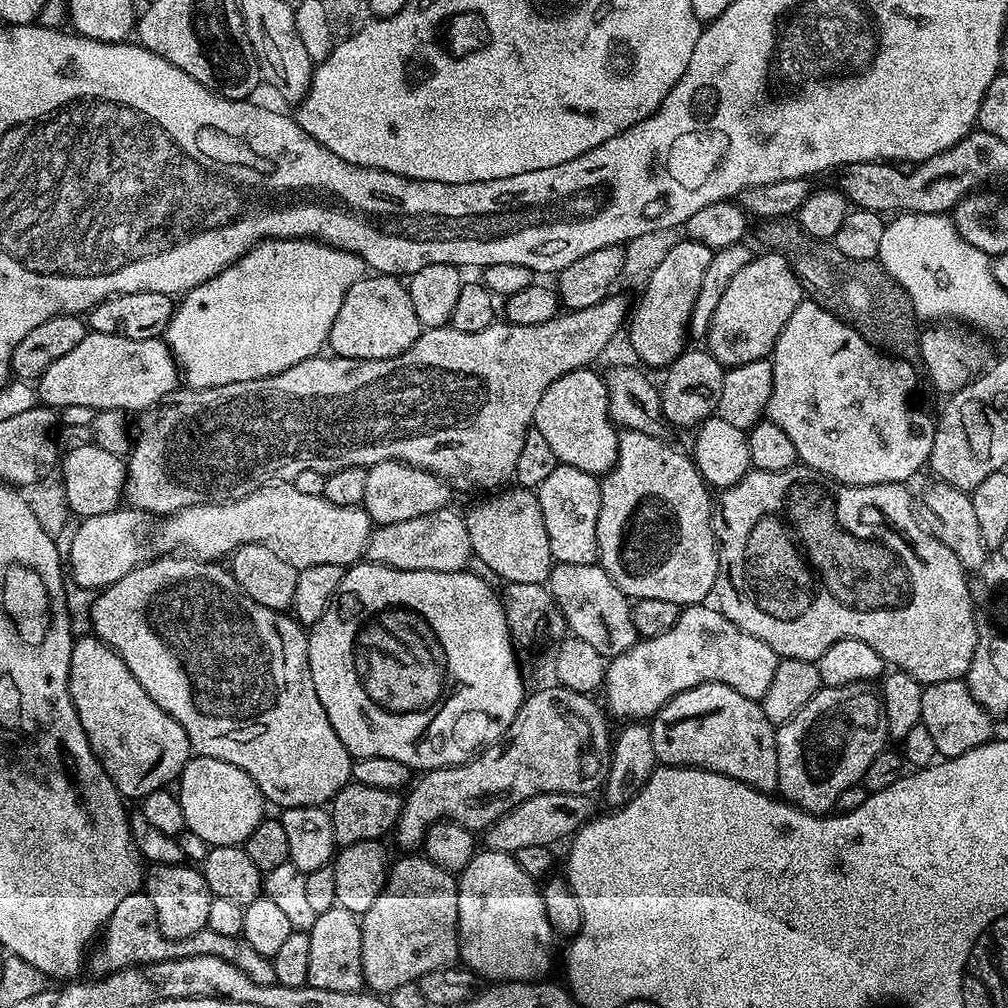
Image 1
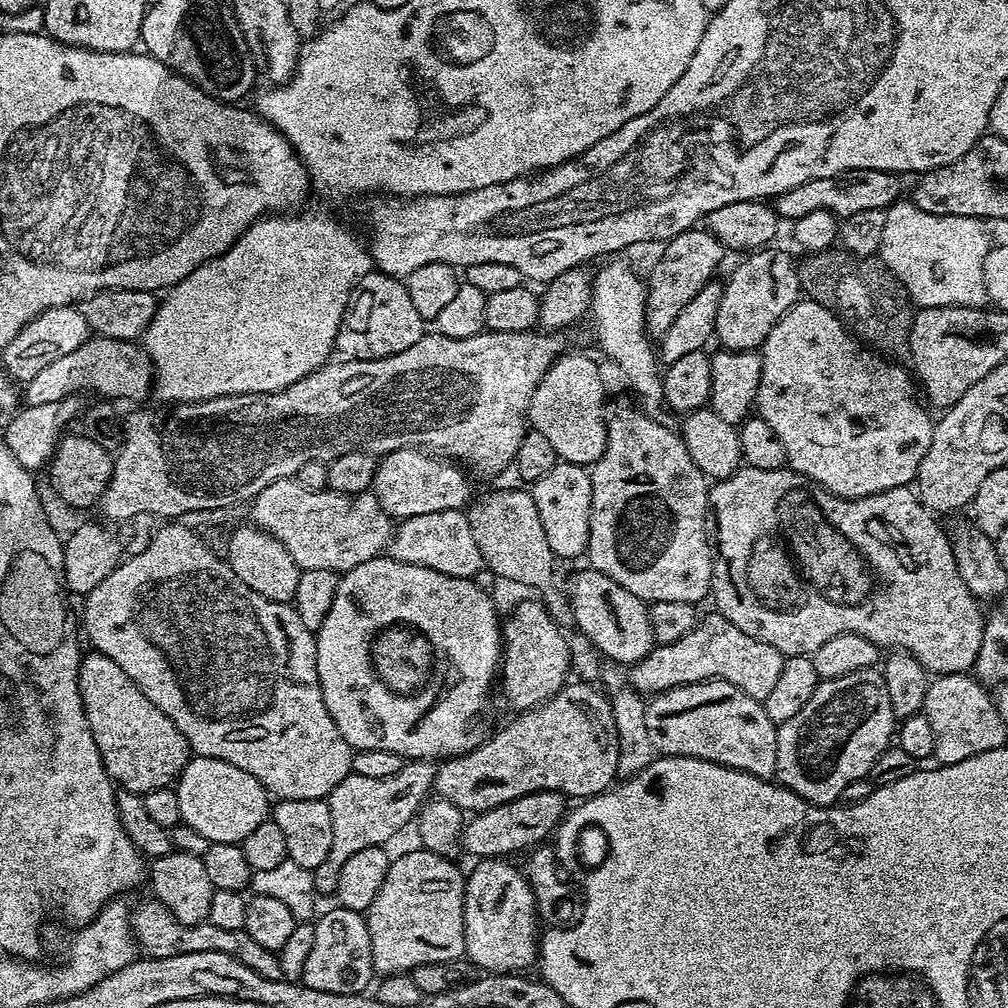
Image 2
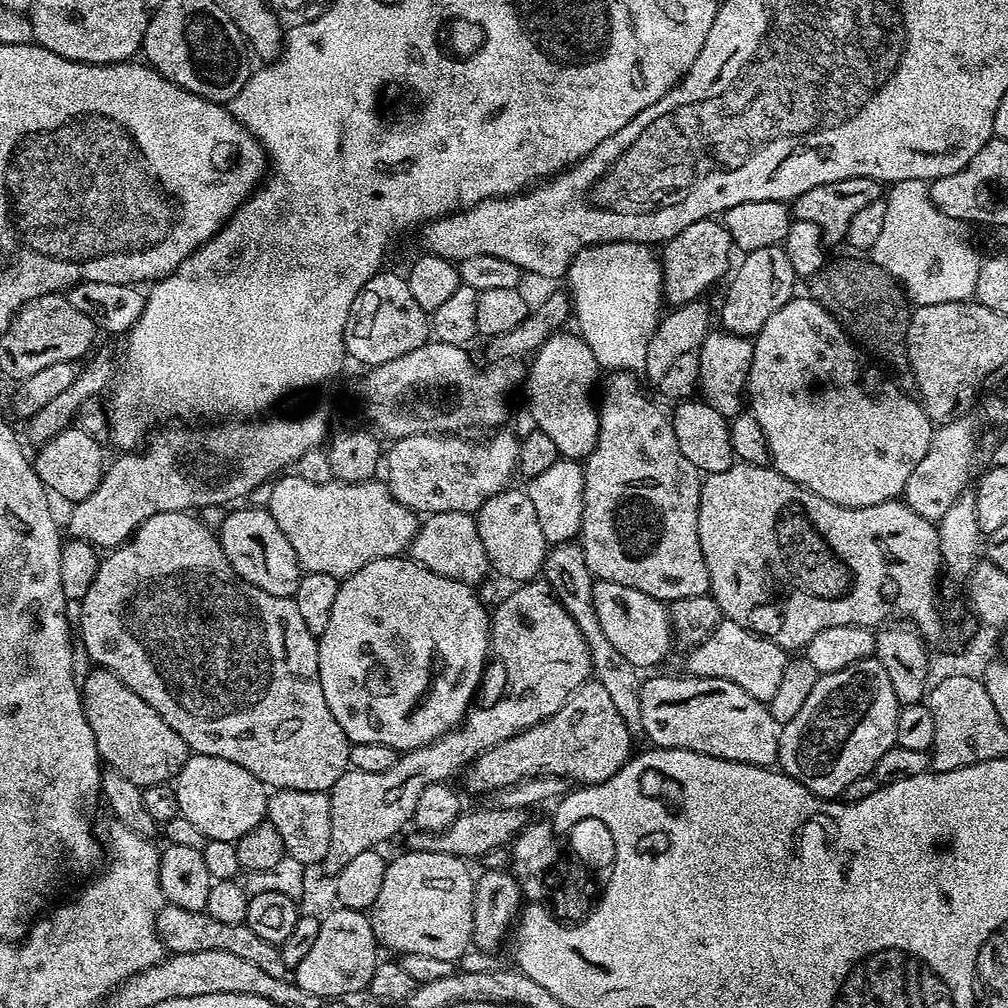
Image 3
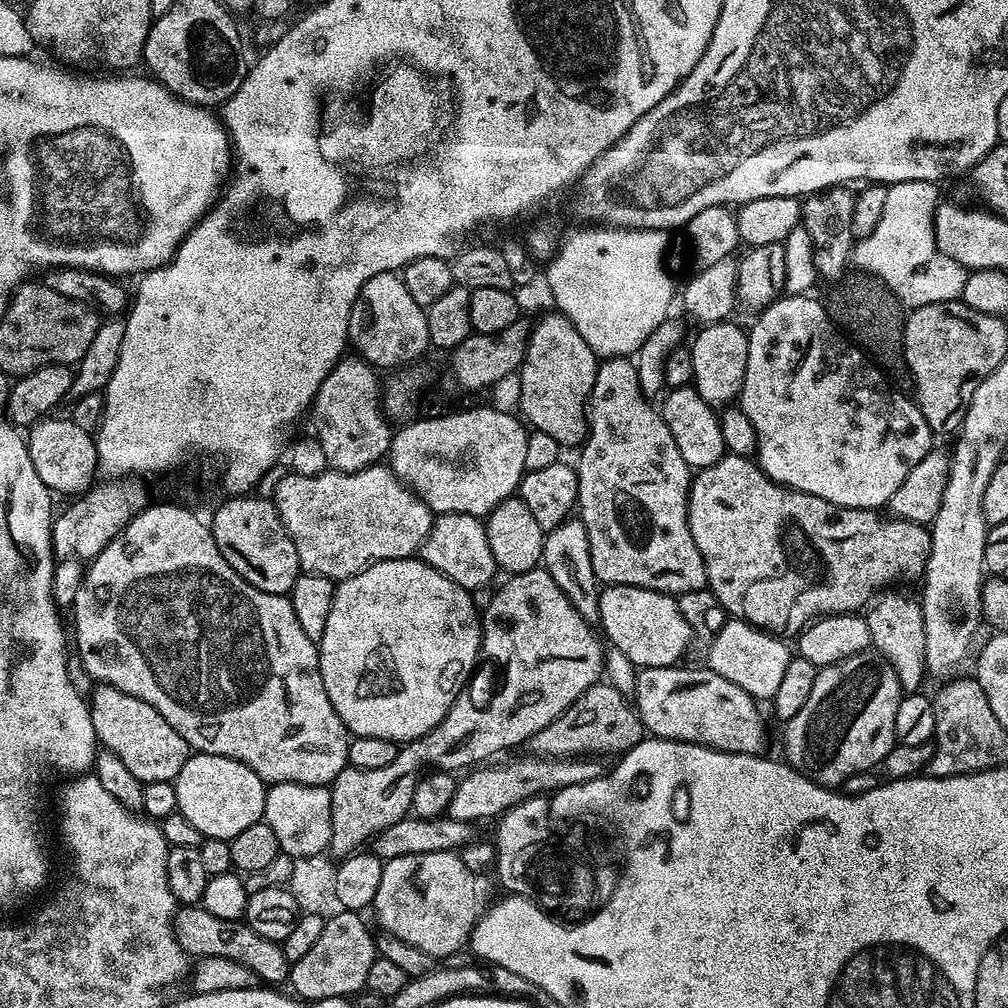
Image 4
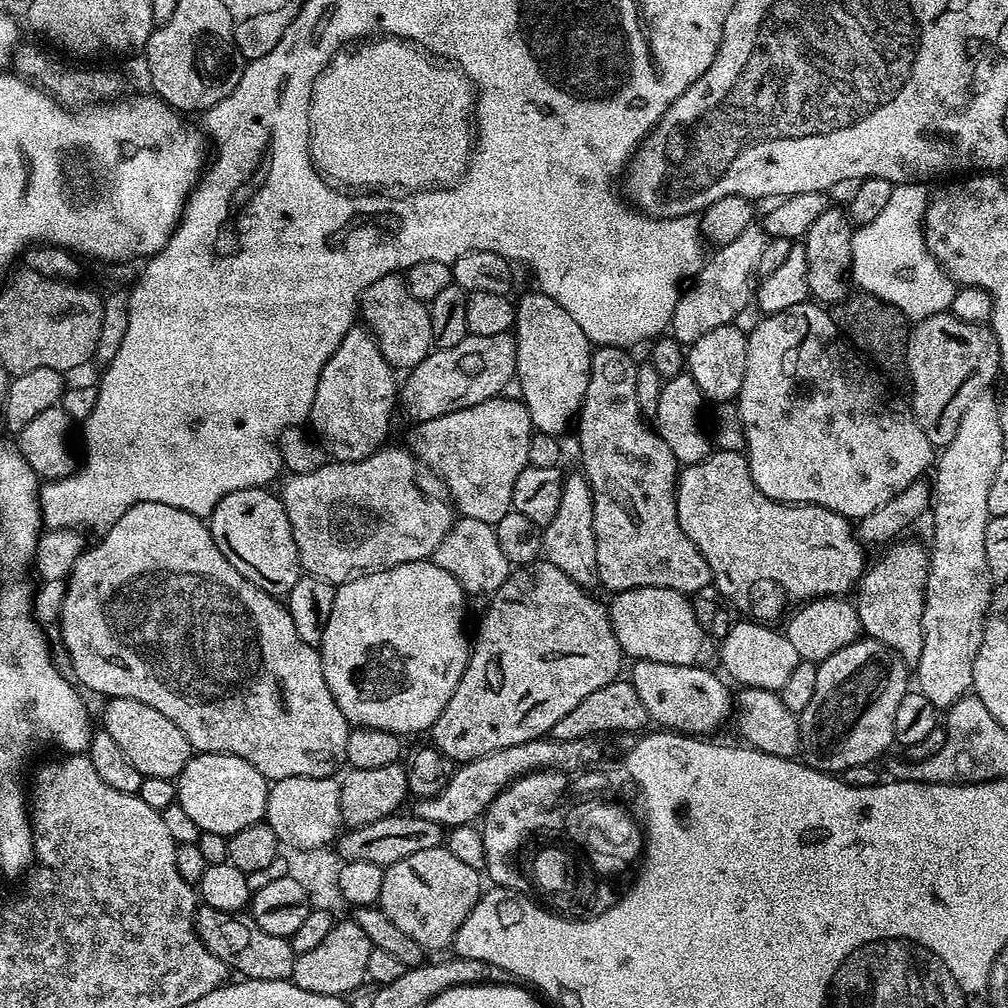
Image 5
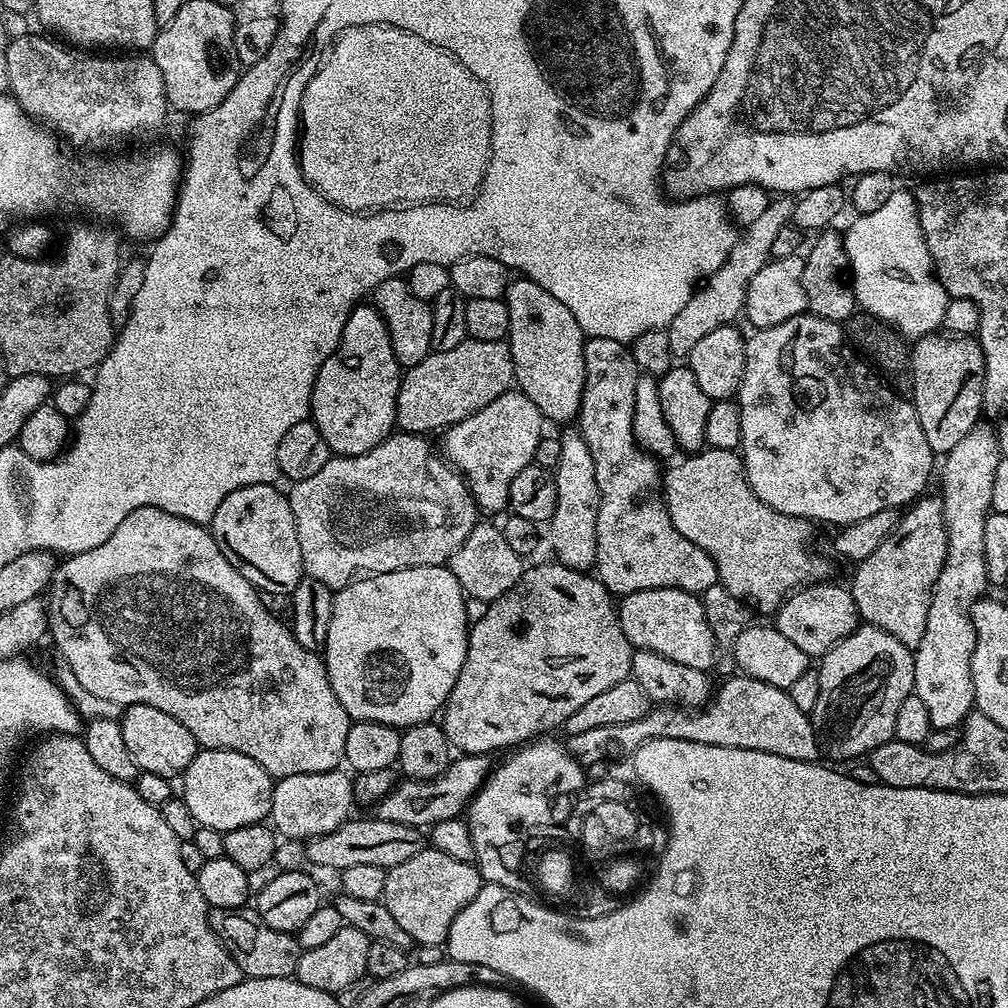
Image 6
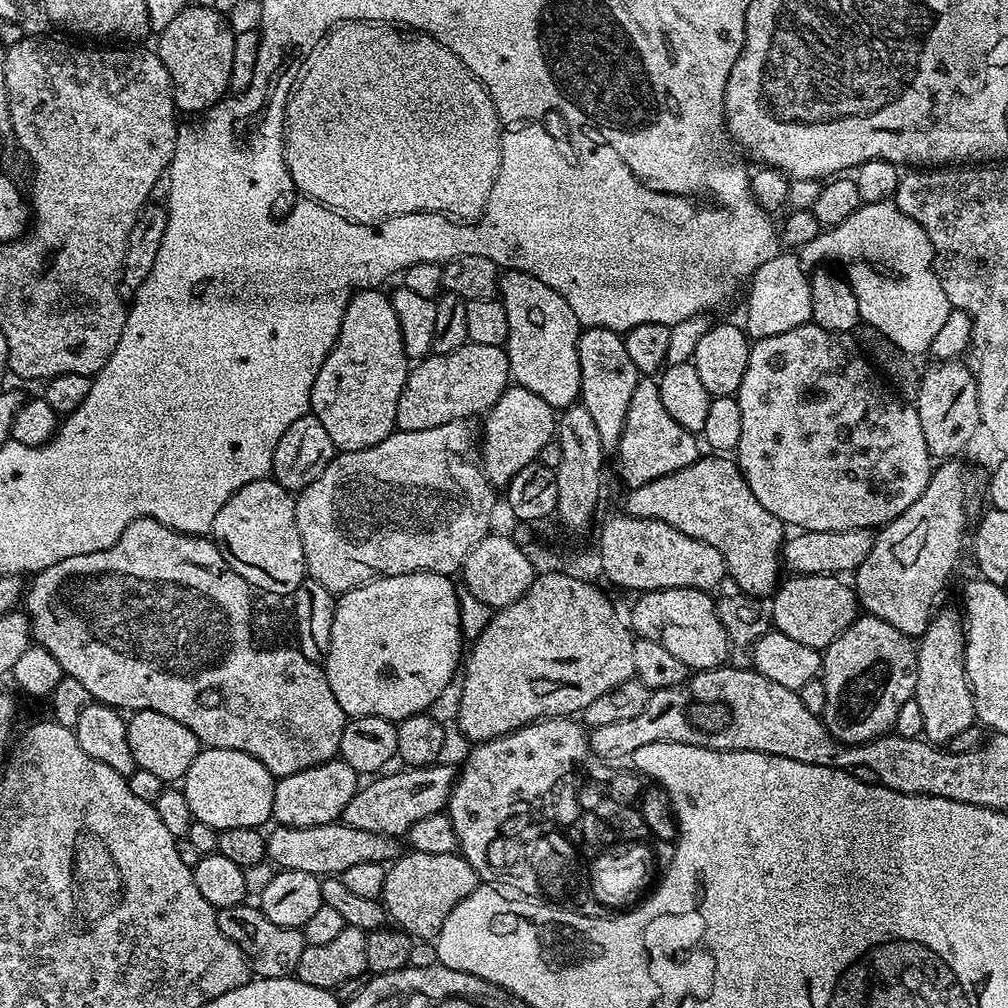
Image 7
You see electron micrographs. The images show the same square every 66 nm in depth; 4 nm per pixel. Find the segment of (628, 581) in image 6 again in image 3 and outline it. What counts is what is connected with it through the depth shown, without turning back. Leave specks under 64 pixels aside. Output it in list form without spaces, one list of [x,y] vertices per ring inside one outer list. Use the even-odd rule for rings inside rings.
[[[609,371],[607,376],[608,381],[605,382],[604,389],[602,389],[602,384],[598,392],[598,411],[600,413],[598,442],[594,446],[594,450],[583,461],[584,505],[582,506],[582,526],[580,527],[578,545],[585,556],[586,566],[596,580],[618,582],[622,586],[634,586],[634,590],[642,590],[642,594],[650,594],[661,602],[703,596],[709,591],[709,587],[706,558],[702,554],[702,546],[698,538],[698,506],[700,505],[702,474],[696,469],[694,462],[690,462],[690,458],[686,458],[686,454],[682,454],[681,448],[678,447],[678,438],[674,438],[674,426],[669,413],[663,412],[654,401],[644,397],[644,392],[640,389],[641,377],[634,372],[613,371]]]

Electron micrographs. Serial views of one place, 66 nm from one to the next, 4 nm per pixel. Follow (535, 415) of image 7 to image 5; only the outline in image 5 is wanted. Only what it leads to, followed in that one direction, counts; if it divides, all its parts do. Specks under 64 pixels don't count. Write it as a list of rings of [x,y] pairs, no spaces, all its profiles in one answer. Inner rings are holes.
[[[495,398],[479,402],[465,409],[454,410],[429,421],[417,423],[409,434],[407,447],[413,456],[444,484],[455,511],[466,518],[478,518],[478,522],[497,525],[504,515],[513,511],[512,495],[518,474],[529,465],[530,442],[534,435],[532,419],[523,400]]]

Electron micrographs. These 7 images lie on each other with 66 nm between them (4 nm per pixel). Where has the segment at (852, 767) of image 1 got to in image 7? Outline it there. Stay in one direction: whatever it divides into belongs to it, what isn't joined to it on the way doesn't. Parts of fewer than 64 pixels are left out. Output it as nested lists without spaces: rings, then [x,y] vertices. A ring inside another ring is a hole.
[[[861,615],[830,647],[822,652],[822,679],[826,686],[823,721],[826,730],[841,744],[864,744],[891,733],[898,710],[916,695],[917,645],[890,622]]]

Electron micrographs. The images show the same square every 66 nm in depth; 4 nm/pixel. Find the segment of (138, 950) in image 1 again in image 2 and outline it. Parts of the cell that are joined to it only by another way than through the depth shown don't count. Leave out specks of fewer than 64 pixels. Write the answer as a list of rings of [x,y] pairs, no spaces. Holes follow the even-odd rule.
[[[148,898],[145,904],[140,904],[137,908],[135,905],[130,919],[135,943],[142,949],[145,957],[174,958],[174,954],[194,954],[202,950],[210,950],[211,952],[230,954],[230,958],[238,958],[238,962],[250,966],[250,970],[262,974],[262,978],[284,979],[279,955],[266,950],[266,946],[254,942],[254,938],[250,938],[250,934],[243,928],[222,930],[222,926],[214,926],[207,922],[183,924],[181,920],[174,918],[174,914],[170,914],[170,910],[166,910],[166,906],[162,906],[162,902],[158,902],[154,898]]]

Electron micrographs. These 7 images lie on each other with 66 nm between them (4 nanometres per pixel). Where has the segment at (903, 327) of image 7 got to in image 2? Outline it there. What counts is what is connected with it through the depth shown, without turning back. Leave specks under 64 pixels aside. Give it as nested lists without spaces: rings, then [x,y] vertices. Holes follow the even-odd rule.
[[[897,202],[886,211],[886,230],[878,256],[903,282],[913,305],[980,308],[988,298],[984,289],[985,249],[980,248],[980,224],[975,216],[926,214],[914,203]]]

